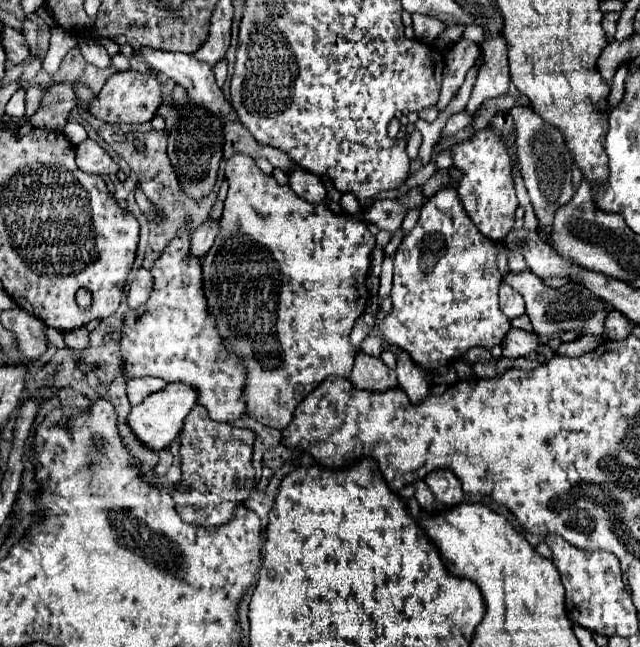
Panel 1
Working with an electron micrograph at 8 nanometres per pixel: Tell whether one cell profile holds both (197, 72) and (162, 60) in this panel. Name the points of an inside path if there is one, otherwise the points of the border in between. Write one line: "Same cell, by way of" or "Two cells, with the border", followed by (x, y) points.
Same cell, by way of (180, 66)

